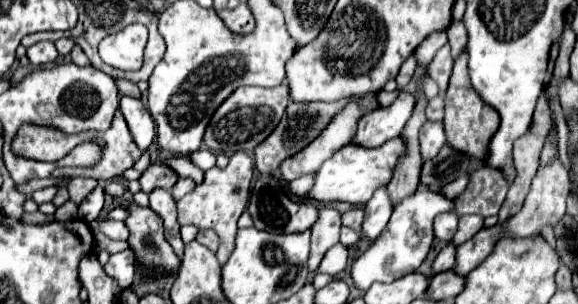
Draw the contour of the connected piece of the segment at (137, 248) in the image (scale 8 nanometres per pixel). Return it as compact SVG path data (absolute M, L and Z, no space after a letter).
M132 204L130 216L126 218L126 226L130 230L128 244L138 258L140 272L146 272L146 274L178 272L180 260L172 250L172 246L168 246L162 232L160 216L154 210Z

